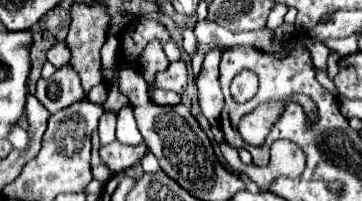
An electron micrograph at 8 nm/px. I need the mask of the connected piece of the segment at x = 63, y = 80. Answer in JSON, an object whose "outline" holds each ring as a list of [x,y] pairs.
{"outline":[[[65,64],[61,70],[57,68],[51,78],[41,78],[37,82],[35,96],[51,114],[55,114],[57,110],[63,110],[85,98],[85,90],[81,88],[77,72],[73,72],[73,68]]]}

